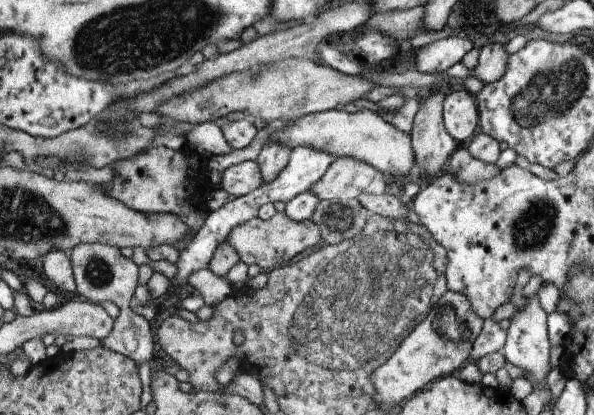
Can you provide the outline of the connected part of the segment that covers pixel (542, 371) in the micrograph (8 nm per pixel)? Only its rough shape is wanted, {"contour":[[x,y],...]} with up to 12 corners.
{"contour":[[537,294],[509,318],[507,362],[533,388],[549,368],[547,314]]}

